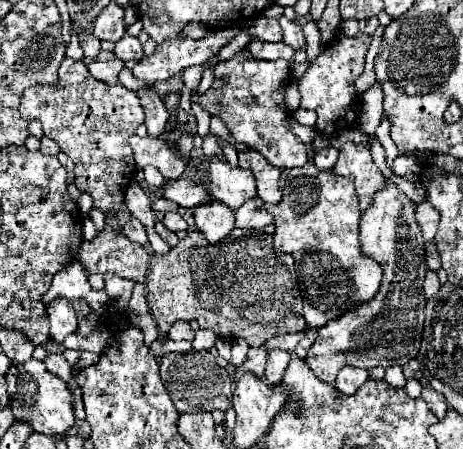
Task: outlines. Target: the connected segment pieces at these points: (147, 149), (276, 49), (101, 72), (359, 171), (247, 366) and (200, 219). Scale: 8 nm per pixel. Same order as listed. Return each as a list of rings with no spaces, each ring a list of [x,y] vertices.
[[[130,136],[128,144],[134,150],[134,160],[138,168],[144,166],[156,166],[166,180],[176,180],[184,174],[186,164],[172,154],[172,150],[166,144],[168,138],[140,138],[140,136]]]
[[[252,40],[248,44],[248,50],[254,58],[260,58],[260,60],[286,60],[286,62],[294,62],[294,54],[296,50],[284,42],[276,42],[276,44],[266,44],[266,42],[258,42],[258,40]]]
[[[104,50],[92,62],[84,58],[84,64],[88,66],[88,70],[90,70],[90,74],[94,78],[98,78],[98,80],[102,80],[102,82],[106,82],[110,86],[112,84],[118,84],[118,74],[124,68],[124,62],[122,60],[118,60],[112,52],[104,52]]]
[[[346,142],[340,148],[340,156],[338,156],[338,162],[334,164],[332,172],[346,176],[346,178],[350,178],[350,176],[354,178],[356,192],[360,198],[360,210],[366,210],[368,204],[372,202],[374,192],[380,190],[380,186],[384,186],[384,176],[376,168],[366,144]]]
[[[264,346],[250,348],[244,364],[236,368],[236,378],[238,378],[242,372],[254,372],[256,376],[262,376],[262,374],[264,374],[264,366],[266,366],[266,360],[268,360],[268,352],[266,352]]]
[[[210,202],[210,204],[200,204],[194,210],[194,220],[196,228],[206,236],[208,242],[216,244],[222,240],[230,230],[236,226],[234,222],[234,212],[228,210],[222,202]]]

